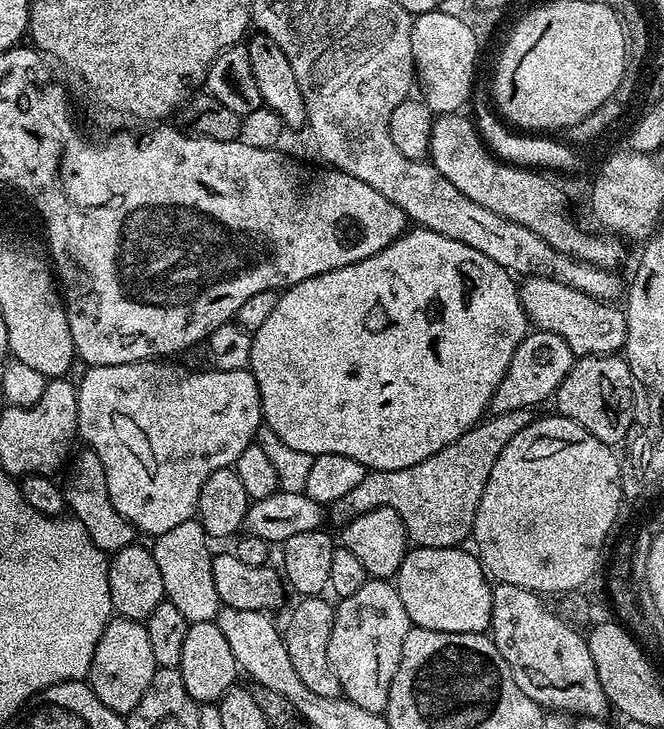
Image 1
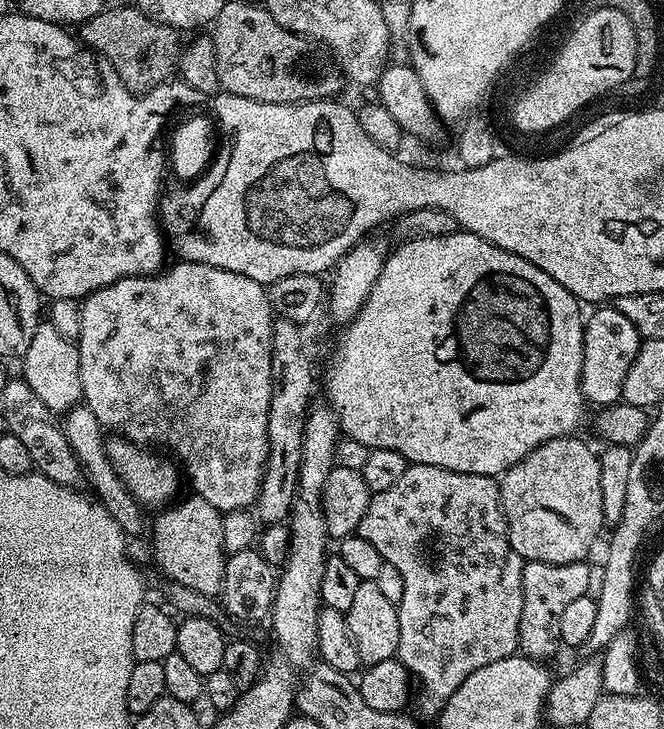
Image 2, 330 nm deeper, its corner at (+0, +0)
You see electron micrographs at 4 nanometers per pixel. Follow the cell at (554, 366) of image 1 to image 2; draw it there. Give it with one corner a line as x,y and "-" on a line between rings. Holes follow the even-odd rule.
600,306
584,322
584,345
582,346
582,374
580,389
589,405
607,406
621,403
622,382
626,382
626,370
638,354
642,337
640,331
615,306

